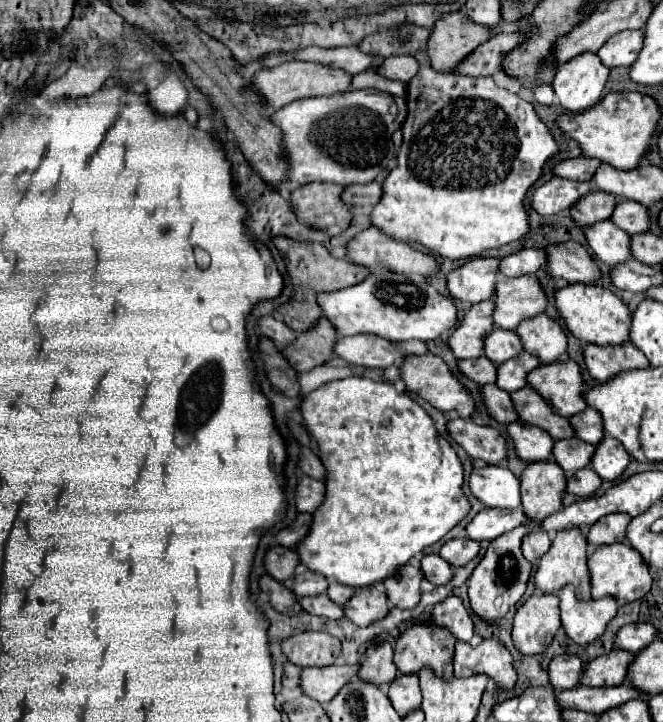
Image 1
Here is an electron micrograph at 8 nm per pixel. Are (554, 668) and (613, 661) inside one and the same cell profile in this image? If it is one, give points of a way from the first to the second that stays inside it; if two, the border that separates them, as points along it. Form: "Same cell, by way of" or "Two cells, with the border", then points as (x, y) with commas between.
Two cells, with the border (578, 686), (585, 663)

